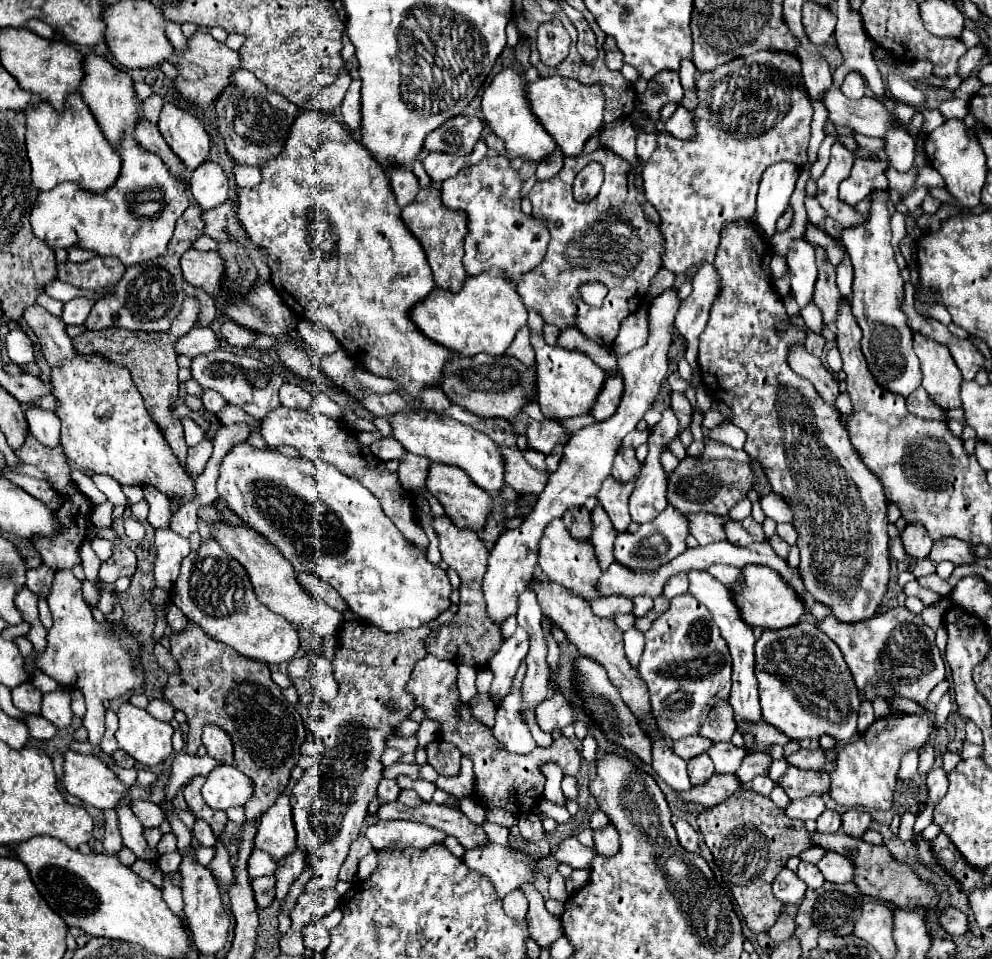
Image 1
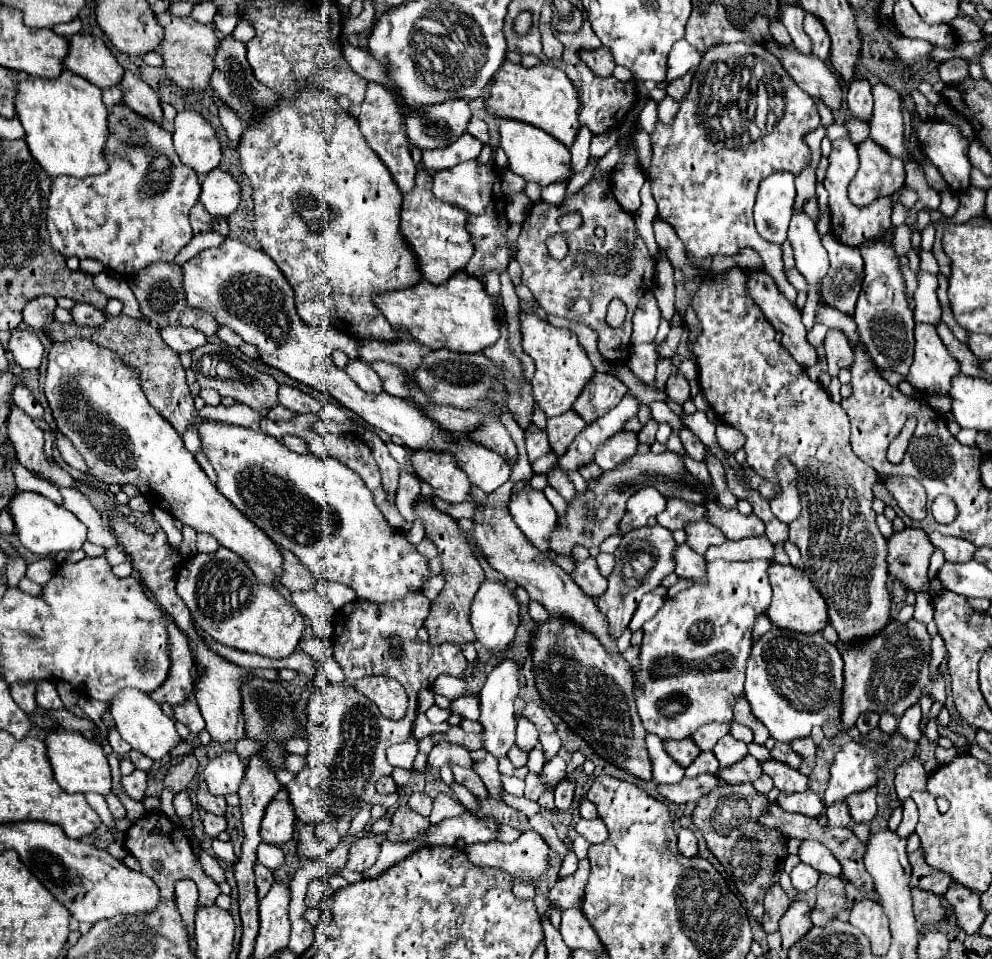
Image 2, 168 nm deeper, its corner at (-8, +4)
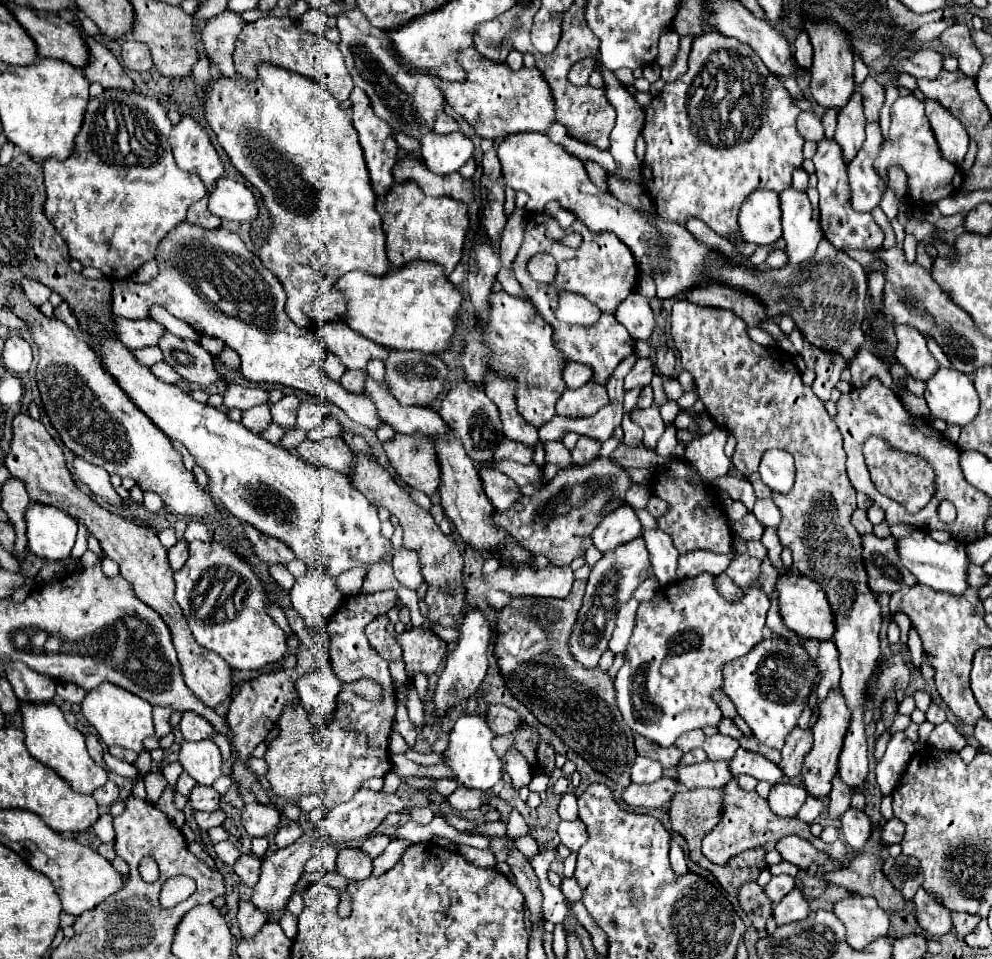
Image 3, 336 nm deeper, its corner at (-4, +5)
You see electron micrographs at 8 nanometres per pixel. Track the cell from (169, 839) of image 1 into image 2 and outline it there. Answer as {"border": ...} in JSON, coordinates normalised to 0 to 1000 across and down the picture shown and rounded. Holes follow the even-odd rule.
{"border":[[[181,825],[177,831],[175,831],[175,842],[177,842],[177,850],[179,852],[190,852],[194,850],[194,837],[192,837],[192,831],[188,825]]]}

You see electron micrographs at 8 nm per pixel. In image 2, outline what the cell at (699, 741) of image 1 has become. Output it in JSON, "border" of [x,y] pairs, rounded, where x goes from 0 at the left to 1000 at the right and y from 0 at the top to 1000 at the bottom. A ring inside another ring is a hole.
{"border":[[[698,771],[669,773],[669,783],[688,800],[694,800],[698,796],[698,791],[702,791],[702,787],[706,785],[706,781],[698,775]]]}

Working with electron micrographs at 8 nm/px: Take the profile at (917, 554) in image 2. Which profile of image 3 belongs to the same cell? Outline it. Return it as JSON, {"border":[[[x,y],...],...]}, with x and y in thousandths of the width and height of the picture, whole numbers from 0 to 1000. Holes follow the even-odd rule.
{"border":[[[881,557],[869,559],[871,586],[875,592],[875,609],[883,619],[901,619],[911,611],[925,609],[919,596],[907,586],[903,578],[903,561],[885,561]]]}

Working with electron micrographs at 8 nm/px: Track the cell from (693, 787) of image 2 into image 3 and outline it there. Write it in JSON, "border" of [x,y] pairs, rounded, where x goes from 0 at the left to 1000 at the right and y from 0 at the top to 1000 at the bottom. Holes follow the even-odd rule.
{"border":[[[665,811],[659,818],[635,818],[629,824],[629,836],[637,843],[671,843],[677,836],[677,828],[681,828],[681,811]]]}

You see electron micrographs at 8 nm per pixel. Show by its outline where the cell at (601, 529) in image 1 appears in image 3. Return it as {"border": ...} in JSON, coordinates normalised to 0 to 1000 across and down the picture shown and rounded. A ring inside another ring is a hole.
{"border":[[[520,624],[510,634],[502,638],[502,665],[500,665],[500,686],[504,692],[504,701],[510,709],[514,722],[532,736],[532,740],[552,759],[556,759],[571,778],[575,778],[581,786],[597,797],[599,803],[611,807],[619,815],[627,820],[637,818],[637,795],[641,792],[639,765],[633,761],[629,749],[625,749],[625,738],[621,736],[621,717],[619,707],[615,707],[613,699],[597,697],[589,699],[581,686],[573,682],[573,665],[577,661],[577,636],[573,626],[560,624]]]}

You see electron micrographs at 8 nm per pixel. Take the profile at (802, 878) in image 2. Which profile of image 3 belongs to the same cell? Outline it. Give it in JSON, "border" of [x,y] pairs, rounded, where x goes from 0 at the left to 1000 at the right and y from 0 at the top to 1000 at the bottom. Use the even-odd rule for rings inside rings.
{"border":[[[786,911],[786,913],[780,913],[770,928],[772,928],[774,936],[778,938],[778,943],[782,945],[798,926],[802,926],[802,916],[794,913],[794,911]]]}

